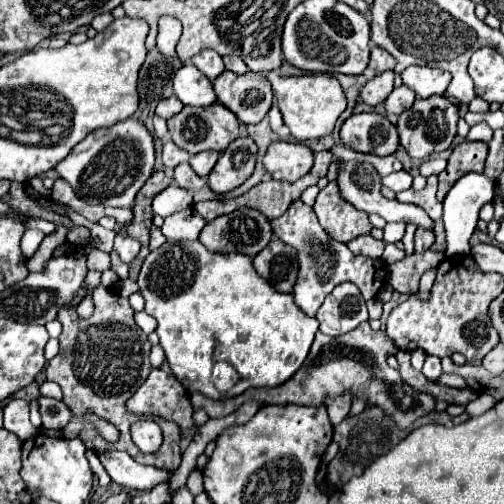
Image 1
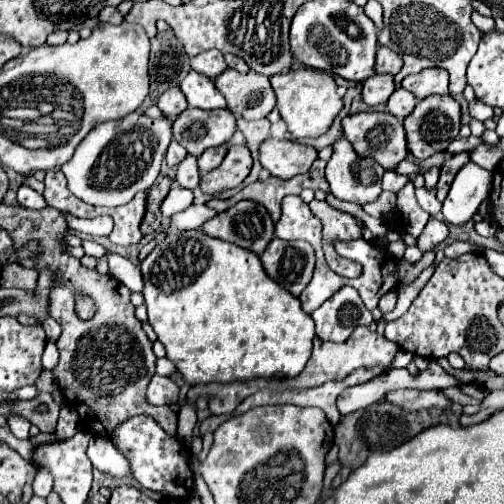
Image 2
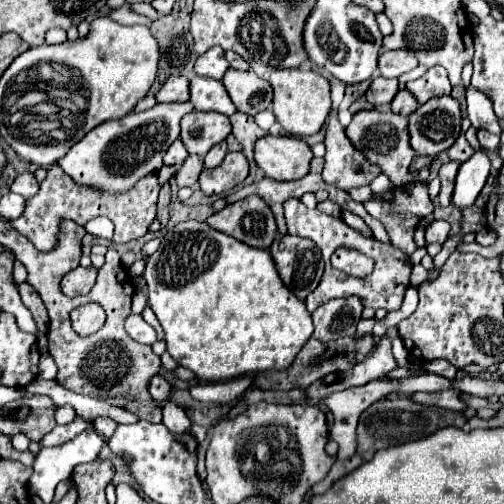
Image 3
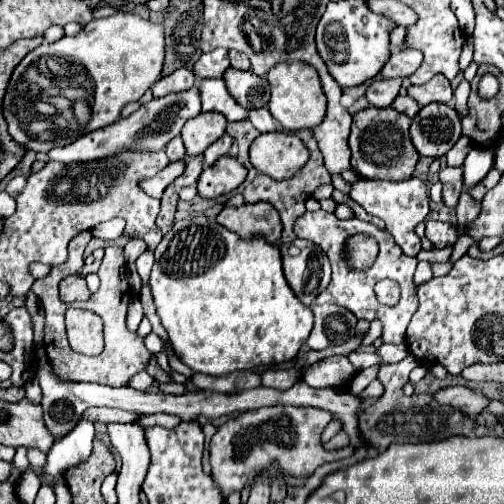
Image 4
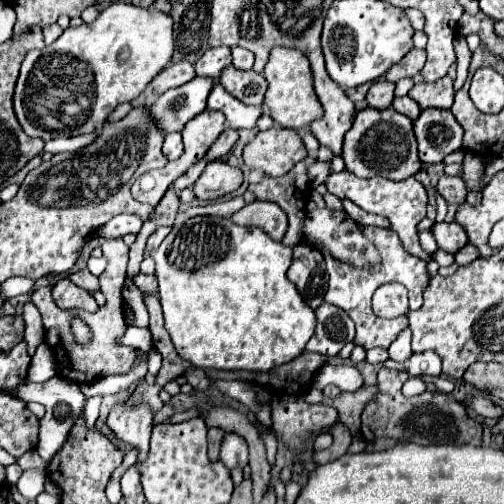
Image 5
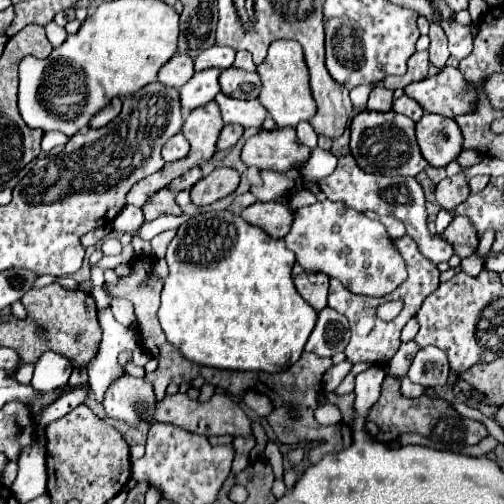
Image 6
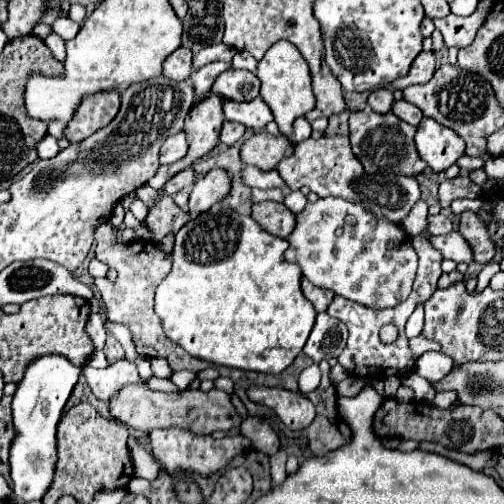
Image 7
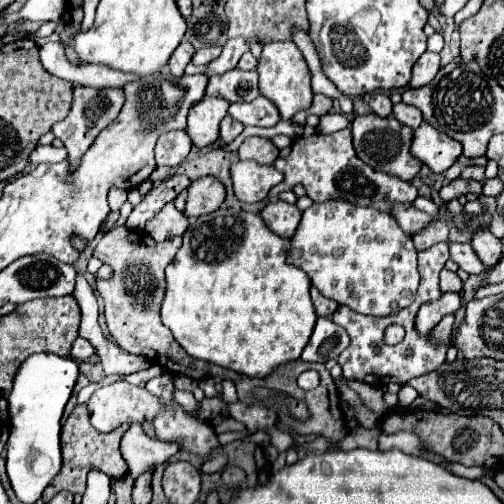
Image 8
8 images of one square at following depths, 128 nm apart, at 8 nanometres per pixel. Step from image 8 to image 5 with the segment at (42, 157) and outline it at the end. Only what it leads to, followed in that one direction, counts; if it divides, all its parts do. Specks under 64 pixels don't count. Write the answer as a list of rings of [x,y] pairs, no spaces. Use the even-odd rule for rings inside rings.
[[[84,134],[84,136],[48,140],[46,146],[44,146],[44,152],[50,152],[50,154],[58,154],[58,152],[76,152],[76,150],[80,150],[82,146],[88,146],[94,138],[96,138],[96,134]]]

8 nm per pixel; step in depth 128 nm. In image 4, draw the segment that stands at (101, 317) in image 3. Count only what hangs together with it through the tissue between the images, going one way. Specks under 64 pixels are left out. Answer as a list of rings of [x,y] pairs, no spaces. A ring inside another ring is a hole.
[[[68,308],[66,312],[66,330],[68,340],[74,352],[80,354],[100,354],[104,348],[102,342],[102,320],[80,308]]]

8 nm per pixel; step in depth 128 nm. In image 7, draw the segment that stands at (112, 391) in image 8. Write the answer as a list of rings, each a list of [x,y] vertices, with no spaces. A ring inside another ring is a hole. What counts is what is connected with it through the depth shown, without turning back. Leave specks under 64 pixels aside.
[[[126,384],[124,388],[120,388],[120,392],[116,392],[116,396],[112,396],[108,408],[114,420],[120,420],[128,424],[130,428],[136,428],[142,432],[150,432],[154,428],[176,426],[176,428],[184,428],[196,434],[212,434],[216,430],[226,432],[230,428],[236,428],[242,422],[240,414],[230,402],[230,396],[216,388],[210,392],[184,390],[176,394],[166,394],[166,392],[154,392],[146,388],[144,384]]]

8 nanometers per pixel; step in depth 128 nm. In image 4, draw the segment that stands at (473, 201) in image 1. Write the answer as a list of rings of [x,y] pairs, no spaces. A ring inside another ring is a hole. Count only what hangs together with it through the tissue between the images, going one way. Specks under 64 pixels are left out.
[[[472,148],[464,162],[464,190],[478,184],[488,170],[494,166],[494,150],[492,148]]]

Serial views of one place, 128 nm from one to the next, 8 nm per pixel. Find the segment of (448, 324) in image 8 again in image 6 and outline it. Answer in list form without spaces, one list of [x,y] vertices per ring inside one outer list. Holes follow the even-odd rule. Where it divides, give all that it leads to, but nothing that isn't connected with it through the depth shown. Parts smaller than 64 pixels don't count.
[[[414,340],[402,344],[400,350],[396,352],[396,356],[392,358],[392,362],[386,366],[386,372],[392,374],[392,376],[400,376],[400,378],[406,376],[406,372],[408,372],[408,368],[410,368],[412,360],[414,360],[414,356],[416,356],[416,352],[418,352],[418,344],[416,344]]]

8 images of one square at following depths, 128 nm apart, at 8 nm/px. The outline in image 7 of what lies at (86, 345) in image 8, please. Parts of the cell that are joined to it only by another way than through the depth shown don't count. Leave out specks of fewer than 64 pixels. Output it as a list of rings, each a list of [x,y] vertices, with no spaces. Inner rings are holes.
[[[98,313],[90,315],[85,331],[91,338],[94,349],[102,350],[106,342],[106,329]]]

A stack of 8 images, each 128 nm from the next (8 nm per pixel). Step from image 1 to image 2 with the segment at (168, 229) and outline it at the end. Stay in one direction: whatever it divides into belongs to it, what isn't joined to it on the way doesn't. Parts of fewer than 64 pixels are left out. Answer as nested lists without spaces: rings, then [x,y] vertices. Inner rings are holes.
[[[192,204],[186,210],[172,216],[172,230],[176,230],[176,228],[178,230],[198,230],[214,214],[216,214],[216,210],[208,208],[206,204],[202,204],[202,206]]]

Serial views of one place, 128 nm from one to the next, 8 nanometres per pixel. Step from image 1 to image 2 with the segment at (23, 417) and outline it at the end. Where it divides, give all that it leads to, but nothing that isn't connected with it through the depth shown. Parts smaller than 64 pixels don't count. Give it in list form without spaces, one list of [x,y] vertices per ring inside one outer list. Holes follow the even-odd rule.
[[[8,416],[8,424],[10,424],[10,430],[12,430],[12,434],[16,438],[20,438],[20,440],[28,440],[30,438],[30,434],[28,434],[30,422],[26,418],[22,418],[22,416]]]

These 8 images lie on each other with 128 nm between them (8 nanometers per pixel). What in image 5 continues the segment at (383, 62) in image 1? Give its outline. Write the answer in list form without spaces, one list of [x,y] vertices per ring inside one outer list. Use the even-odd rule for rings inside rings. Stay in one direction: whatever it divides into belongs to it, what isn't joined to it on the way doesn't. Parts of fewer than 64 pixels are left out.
[[[412,48],[402,62],[398,62],[396,66],[392,66],[388,72],[386,72],[386,80],[388,82],[398,82],[400,78],[412,78],[416,76],[422,68],[424,68],[424,62],[426,62],[426,50],[418,50],[418,48]]]

